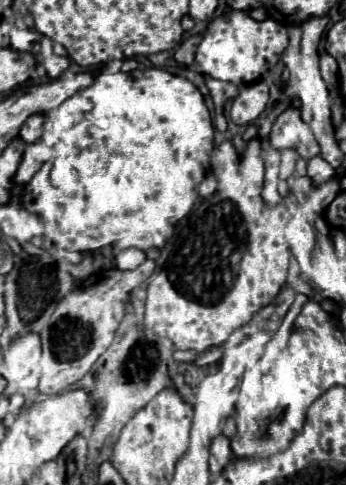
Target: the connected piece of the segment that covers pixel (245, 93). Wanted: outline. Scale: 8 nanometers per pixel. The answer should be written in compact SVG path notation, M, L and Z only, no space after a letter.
M262 81L244 87L232 103L232 109L230 109L232 121L236 125L252 123L262 113L266 101L268 101L268 87Z

